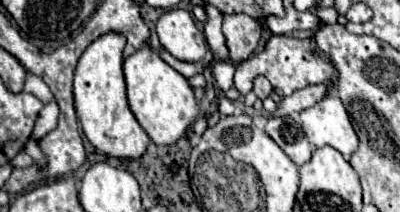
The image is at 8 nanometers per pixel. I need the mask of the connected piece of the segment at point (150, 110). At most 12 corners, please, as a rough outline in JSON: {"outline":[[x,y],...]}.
{"outline":[[150,47],[126,57],[130,109],[156,145],[200,115],[188,81]]}

